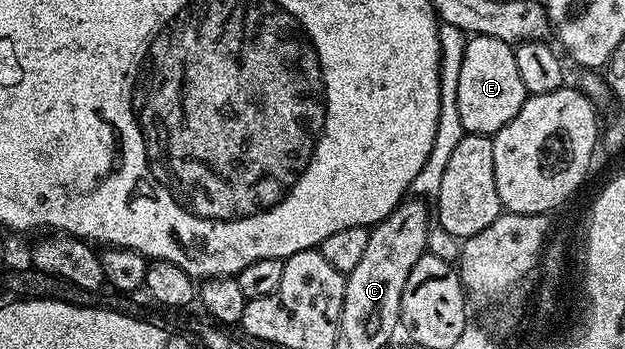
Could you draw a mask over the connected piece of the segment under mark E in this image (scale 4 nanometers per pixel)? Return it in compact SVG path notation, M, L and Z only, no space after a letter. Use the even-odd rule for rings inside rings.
M476 34L468 37L465 48L465 60L461 60L461 77L458 84L458 108L461 115L461 124L469 134L485 134L494 136L525 104L529 97L525 84L521 84L521 72L517 72L515 46L505 40L497 40L493 36Z

